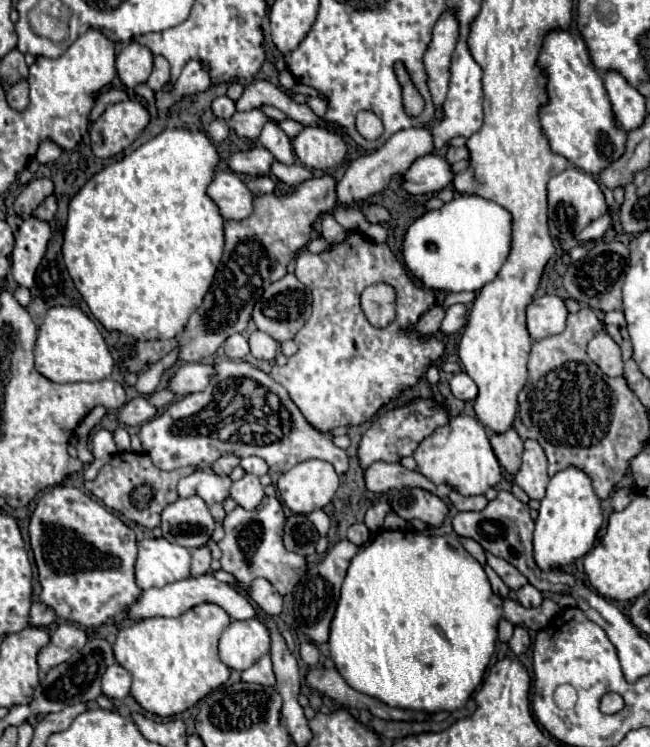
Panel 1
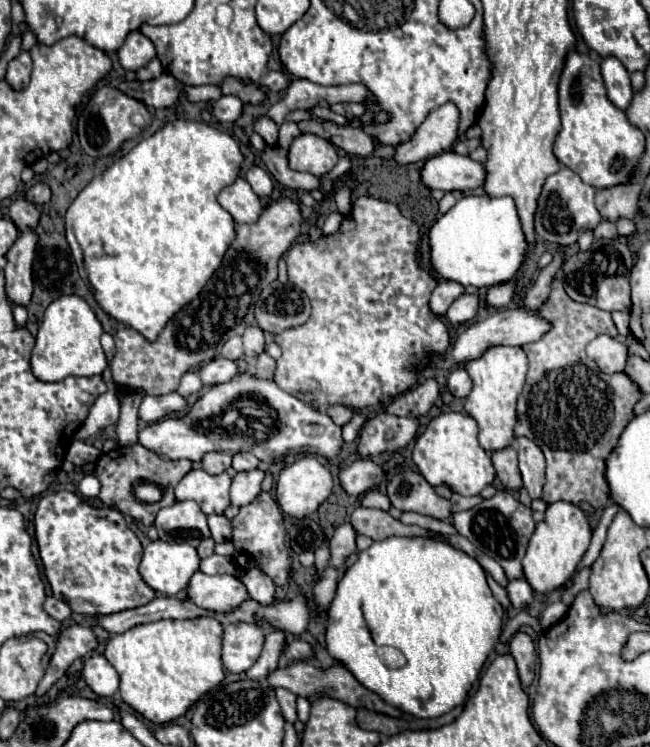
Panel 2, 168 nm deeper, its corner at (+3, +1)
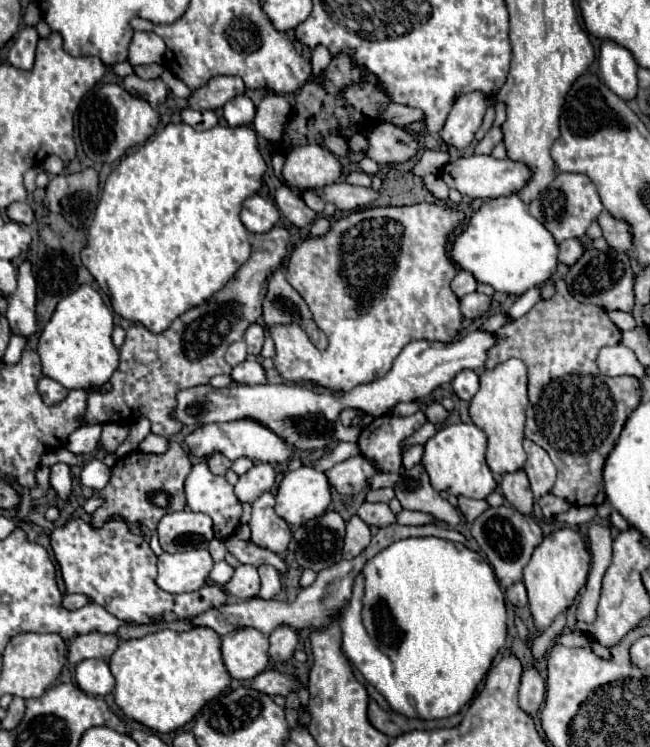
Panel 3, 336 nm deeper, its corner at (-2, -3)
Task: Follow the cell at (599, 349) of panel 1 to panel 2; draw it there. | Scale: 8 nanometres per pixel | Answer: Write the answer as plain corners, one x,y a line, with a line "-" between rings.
612,336
594,338
588,344
586,352
598,364
598,368
602,368
602,372
606,372
606,374
622,372
624,364
626,364
626,356
628,356
626,346
616,342

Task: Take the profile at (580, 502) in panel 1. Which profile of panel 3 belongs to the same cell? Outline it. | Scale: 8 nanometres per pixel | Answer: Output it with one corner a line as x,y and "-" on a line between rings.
559,528
551,532
535,548
529,564
523,568
523,584
529,594
529,608
531,608
533,624
539,632
545,632
559,614
563,614
575,604
579,592
583,590
587,582
589,564
591,564
591,556
585,548
585,542
579,536
579,532
571,528

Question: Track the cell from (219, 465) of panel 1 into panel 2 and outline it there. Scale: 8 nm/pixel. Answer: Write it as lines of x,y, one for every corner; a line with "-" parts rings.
210,452
202,458
202,468
208,472
208,474
222,474
230,468
230,462
232,462
232,456
226,454
226,452

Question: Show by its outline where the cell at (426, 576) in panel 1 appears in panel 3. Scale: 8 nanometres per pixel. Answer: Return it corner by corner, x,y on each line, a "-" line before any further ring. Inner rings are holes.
435,536
403,538
403,540
397,540
391,546
387,546
377,556
373,556
365,564
365,568
358,574
357,578
355,578
351,602
349,602
349,606
347,606
347,610
345,610
343,618
341,618
341,630
343,630
343,652
347,654
347,658
351,660
351,664
365,676
365,680
369,684
373,684
383,694
383,698
389,702
389,706
393,710
397,710
397,712
401,712
405,716
411,716
411,718
417,716
417,718
425,718
425,720
437,720
437,718
447,718
447,716
457,714
473,698
473,694
477,690
477,684
485,678
487,670
491,668
491,662
493,662
495,654
505,644
505,638
507,638
507,610
505,610
505,598
503,598
503,592
501,592
501,588
497,584
497,578
495,578
493,568
477,552
469,550
461,542
451,542
451,540
443,540
443,538
435,538
-
361,614
363,614
363,618
371,616
373,632
375,632
373,638
365,632
363,622
361,622

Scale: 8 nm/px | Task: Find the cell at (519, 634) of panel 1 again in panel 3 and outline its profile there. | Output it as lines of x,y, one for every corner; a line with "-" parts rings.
527,668
521,678
519,706
523,712
527,712
531,716
541,708
543,700
545,700
545,682
535,668

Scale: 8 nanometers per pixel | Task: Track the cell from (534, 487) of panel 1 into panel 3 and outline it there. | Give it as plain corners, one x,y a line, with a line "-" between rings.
525,440
525,452
527,452
525,474
529,476
533,496
541,498
553,488
555,476
557,476
557,468
551,462
549,454
541,446
537,446
535,442

